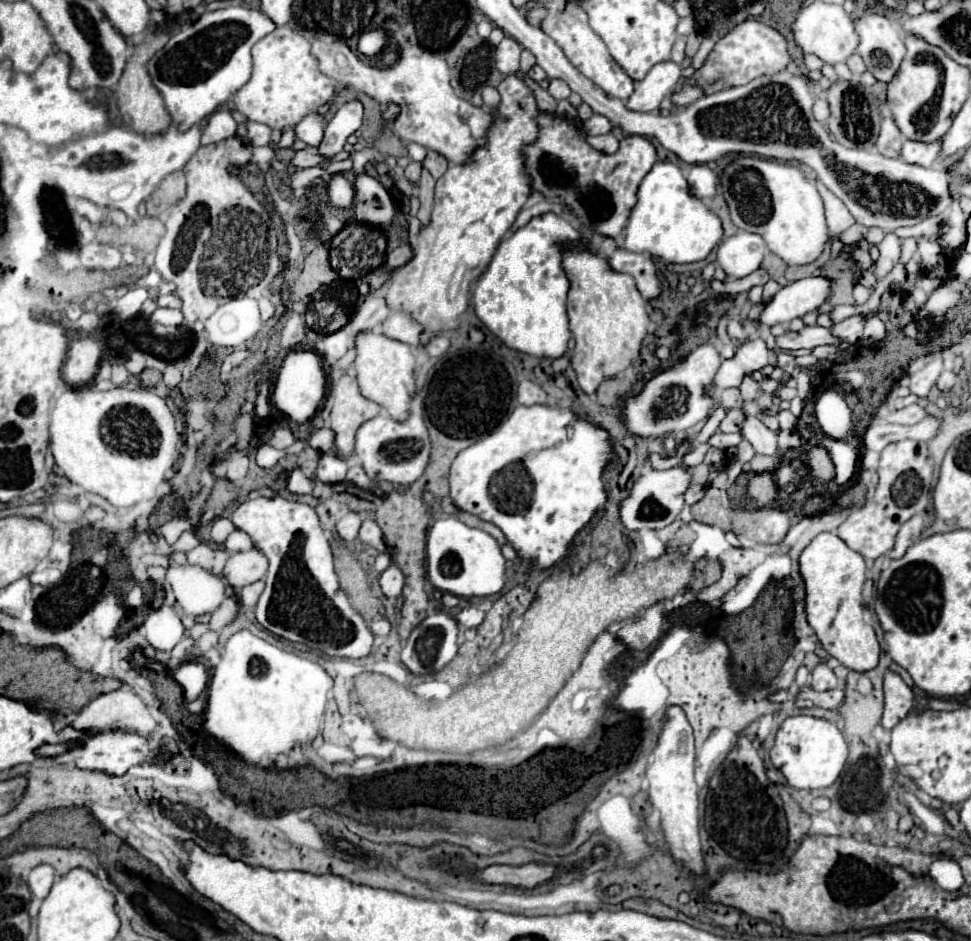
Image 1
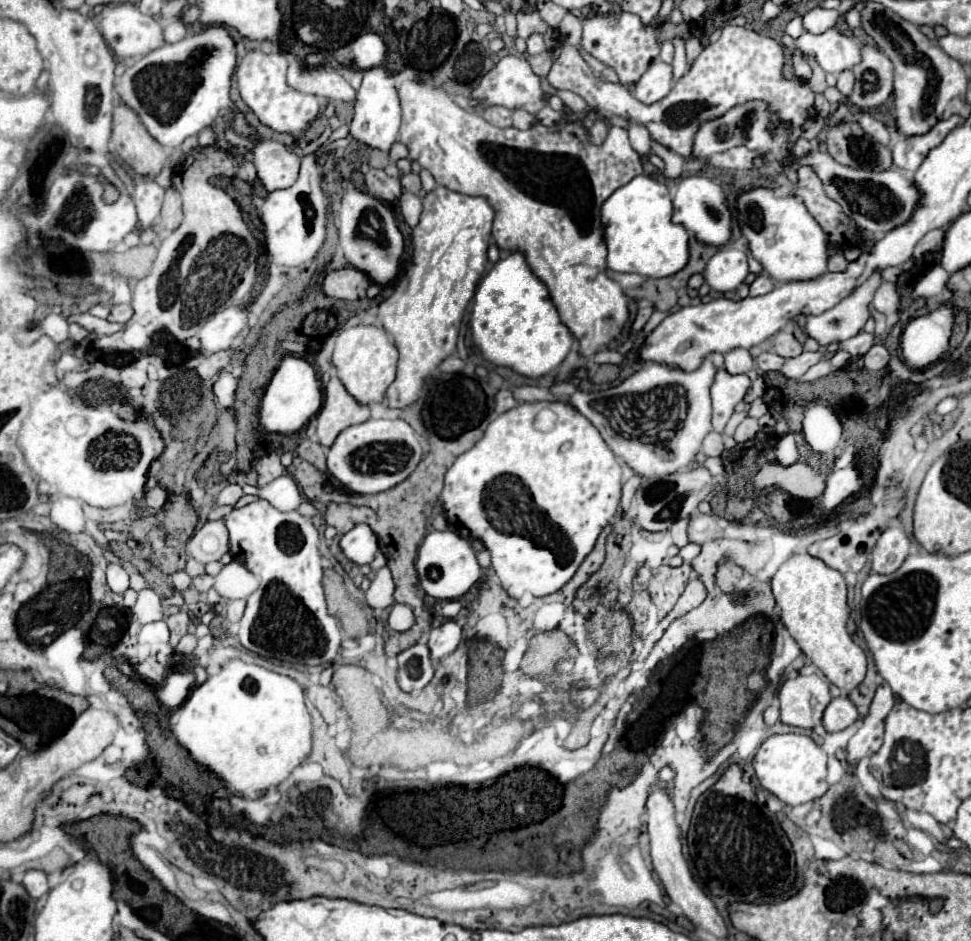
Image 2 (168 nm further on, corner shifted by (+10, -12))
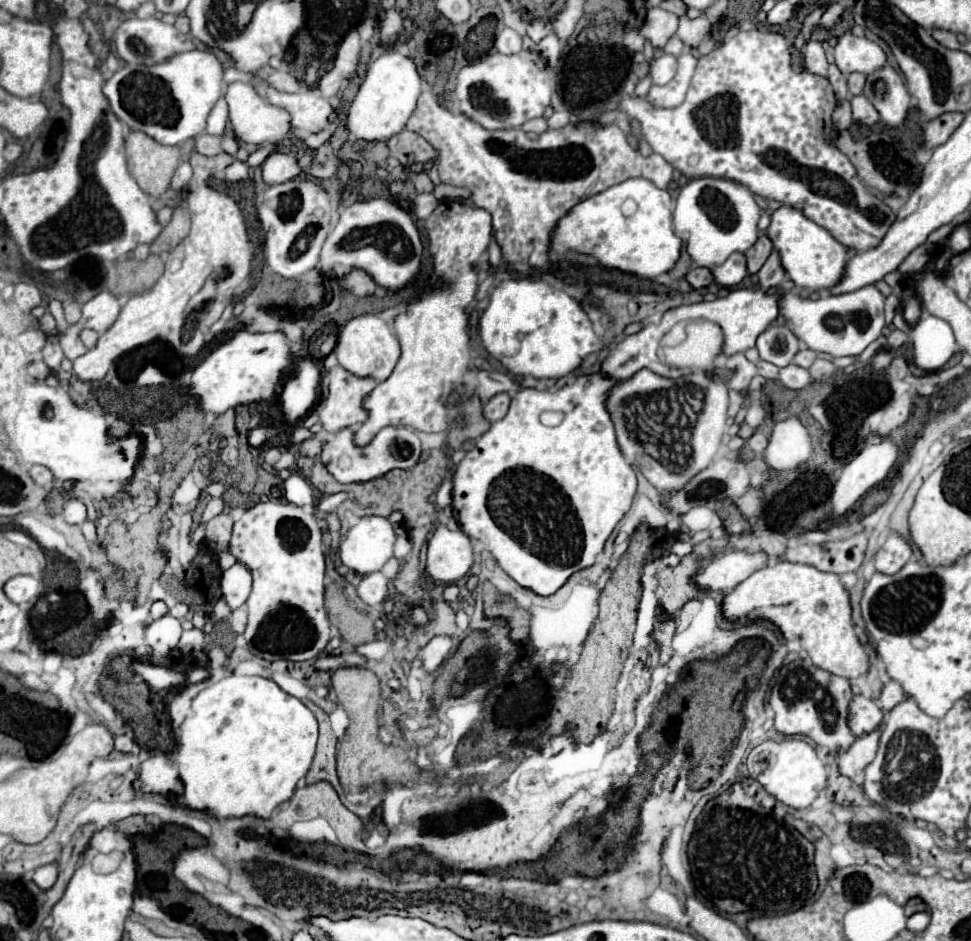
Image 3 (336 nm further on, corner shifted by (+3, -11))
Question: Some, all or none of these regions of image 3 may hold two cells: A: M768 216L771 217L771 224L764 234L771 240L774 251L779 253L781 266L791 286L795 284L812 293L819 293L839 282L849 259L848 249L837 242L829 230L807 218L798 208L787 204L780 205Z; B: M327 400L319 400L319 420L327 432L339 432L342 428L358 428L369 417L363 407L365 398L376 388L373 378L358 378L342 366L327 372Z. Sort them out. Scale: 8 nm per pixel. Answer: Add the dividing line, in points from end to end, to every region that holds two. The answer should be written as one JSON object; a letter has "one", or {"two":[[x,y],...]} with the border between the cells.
{"A":"one","B":"one"}

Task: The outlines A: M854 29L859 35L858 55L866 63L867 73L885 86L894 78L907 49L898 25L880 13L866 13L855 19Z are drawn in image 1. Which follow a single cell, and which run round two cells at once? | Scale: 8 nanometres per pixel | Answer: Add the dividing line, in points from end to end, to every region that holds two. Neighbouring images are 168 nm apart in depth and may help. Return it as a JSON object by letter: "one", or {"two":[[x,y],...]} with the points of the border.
{"A":"one"}

